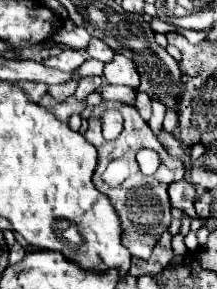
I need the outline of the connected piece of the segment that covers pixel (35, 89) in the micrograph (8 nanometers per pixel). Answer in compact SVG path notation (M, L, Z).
M18 82L16 84L18 88L22 88L24 92L26 92L26 96L32 100L32 102L40 102L40 98L42 98L42 94L46 94L46 88L48 86L42 86L40 82Z

